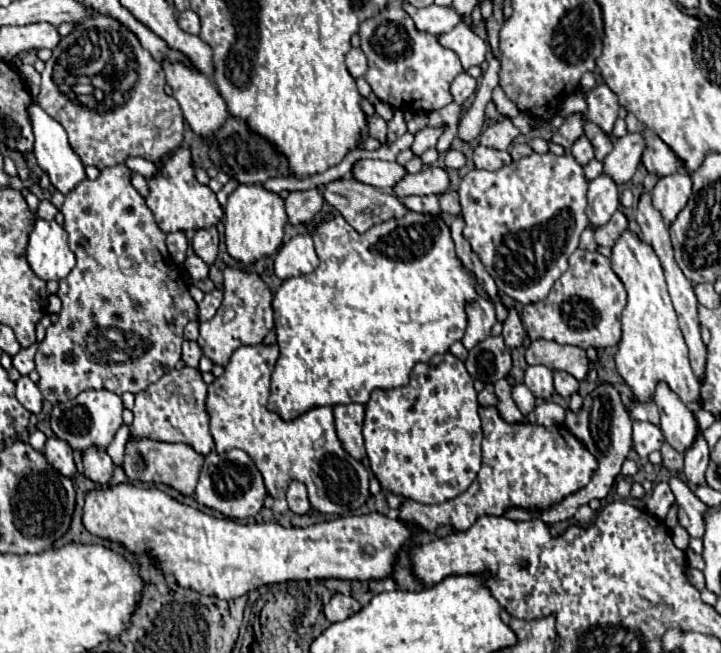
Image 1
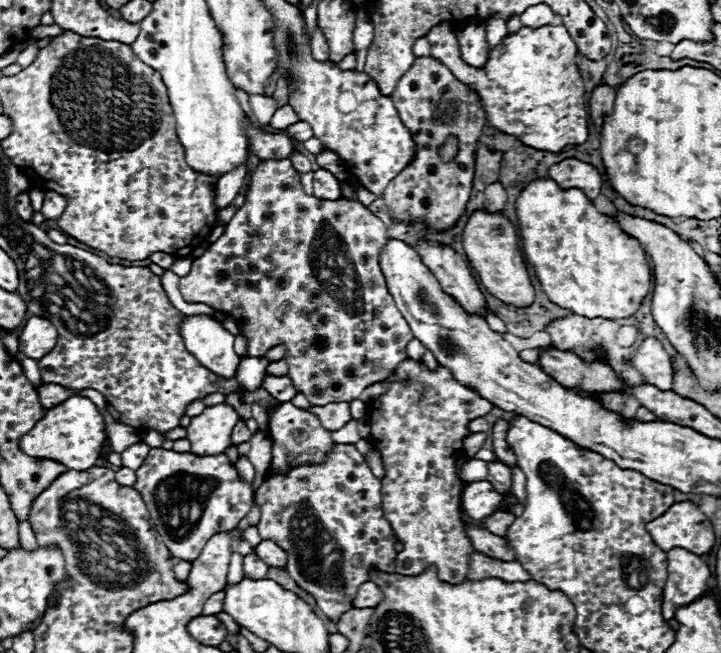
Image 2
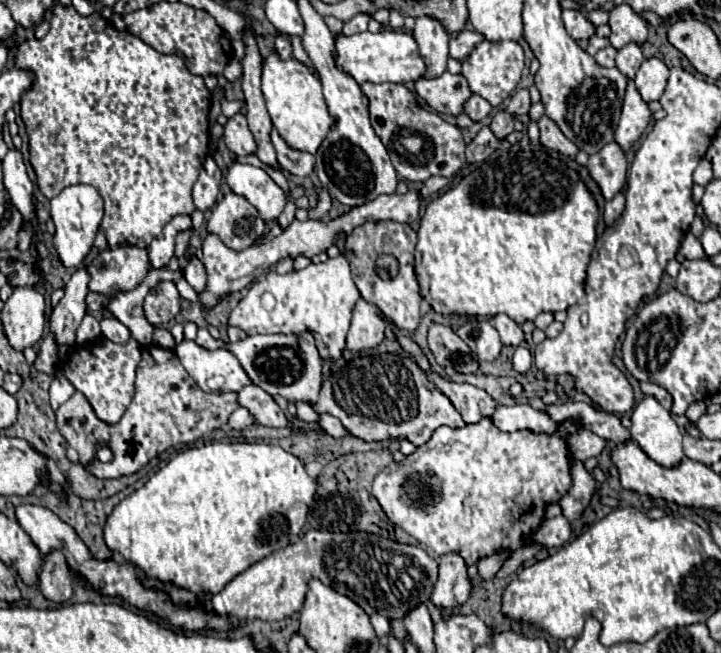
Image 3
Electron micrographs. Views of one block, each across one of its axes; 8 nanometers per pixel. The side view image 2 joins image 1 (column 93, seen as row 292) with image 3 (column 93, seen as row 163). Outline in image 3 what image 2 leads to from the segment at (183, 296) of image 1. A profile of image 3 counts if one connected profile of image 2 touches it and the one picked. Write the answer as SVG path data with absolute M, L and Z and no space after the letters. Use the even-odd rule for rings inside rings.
M120 246L114 250L104 250L92 264L90 270L90 290L102 294L118 294L124 290L134 290L148 272L148 252L136 246Z

